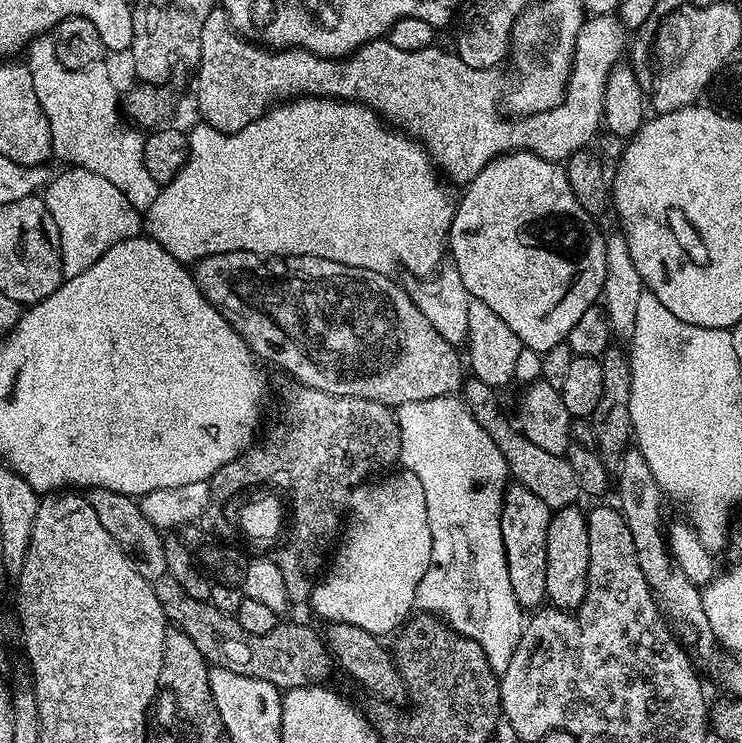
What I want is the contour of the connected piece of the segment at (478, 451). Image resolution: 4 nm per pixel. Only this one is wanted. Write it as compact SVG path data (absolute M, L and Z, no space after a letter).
M455 395L426 398L426 402L406 402L395 409L400 427L399 463L422 482L426 493L426 514L430 518L432 553L430 566L418 582L416 608L439 618L457 637L478 642L493 672L502 674L514 658L518 638L526 623L525 613L511 589L507 556L503 546L502 510L505 489L510 484L506 458L494 446L490 434L478 426L463 399Z

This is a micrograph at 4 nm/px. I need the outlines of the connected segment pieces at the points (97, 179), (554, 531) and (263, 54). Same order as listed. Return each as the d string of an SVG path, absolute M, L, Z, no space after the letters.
M68 166L63 169L65 172L61 176L53 175L48 181L48 187L42 193L44 205L50 210L50 218L54 218L54 226L58 226L58 238L60 239L60 249L62 250L62 270L65 277L82 274L82 270L90 270L110 246L114 246L123 240L129 240L142 232L142 214L126 198L118 186L113 186L111 182L106 182L102 174L94 174L90 170L79 166Z
M580 506L558 508L551 513L549 534L546 538L546 600L551 607L575 610L586 598L588 589L588 518Z
M218 6L210 10L206 23L202 25L200 63L194 69L196 108L200 111L199 119L203 123L214 126L219 132L237 132L250 126L250 122L263 116L277 102L287 102L297 96L327 96L333 100L351 100L366 105L391 127L423 144L437 169L449 181L452 179L459 186L465 186L491 160L511 152L532 152L538 158L565 162L574 153L587 149L588 143L595 138L596 131L601 131L602 128L603 92L607 76L616 64L621 63L625 52L626 29L619 19L612 14L592 16L585 21L576 39L576 53L572 59L572 73L568 79L564 101L545 112L503 120L500 117L500 108L502 112L502 89L505 84L498 74L499 71L496 68L466 66L466 62L462 62L455 51L443 52L439 46L413 52L398 50L398 46L390 46L386 38L372 40L343 58L316 56L304 48L269 50L239 36L232 29L223 7Z

